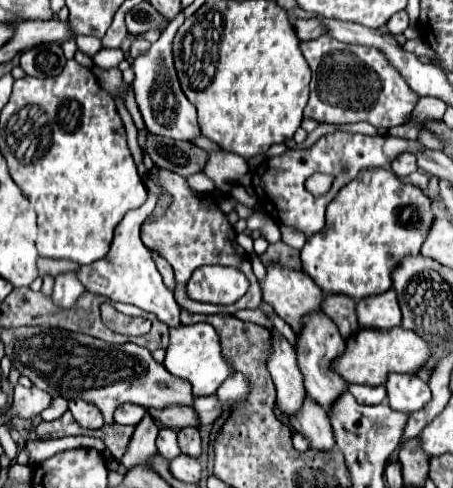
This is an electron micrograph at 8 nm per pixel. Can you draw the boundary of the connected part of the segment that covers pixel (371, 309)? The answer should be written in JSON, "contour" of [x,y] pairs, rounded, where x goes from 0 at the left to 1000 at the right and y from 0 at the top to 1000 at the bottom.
{"contour":[[[863,590],[837,607],[815,607],[806,615],[792,615],[788,648],[797,672],[863,676],[872,668],[885,668],[885,635],[881,635],[876,602]]]}

